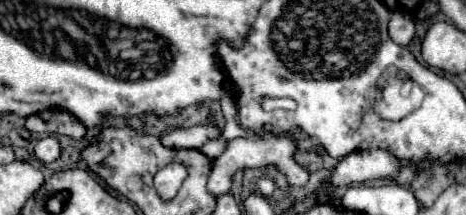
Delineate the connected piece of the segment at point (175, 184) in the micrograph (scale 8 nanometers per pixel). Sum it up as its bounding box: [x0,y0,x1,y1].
[153,164,187,199]

